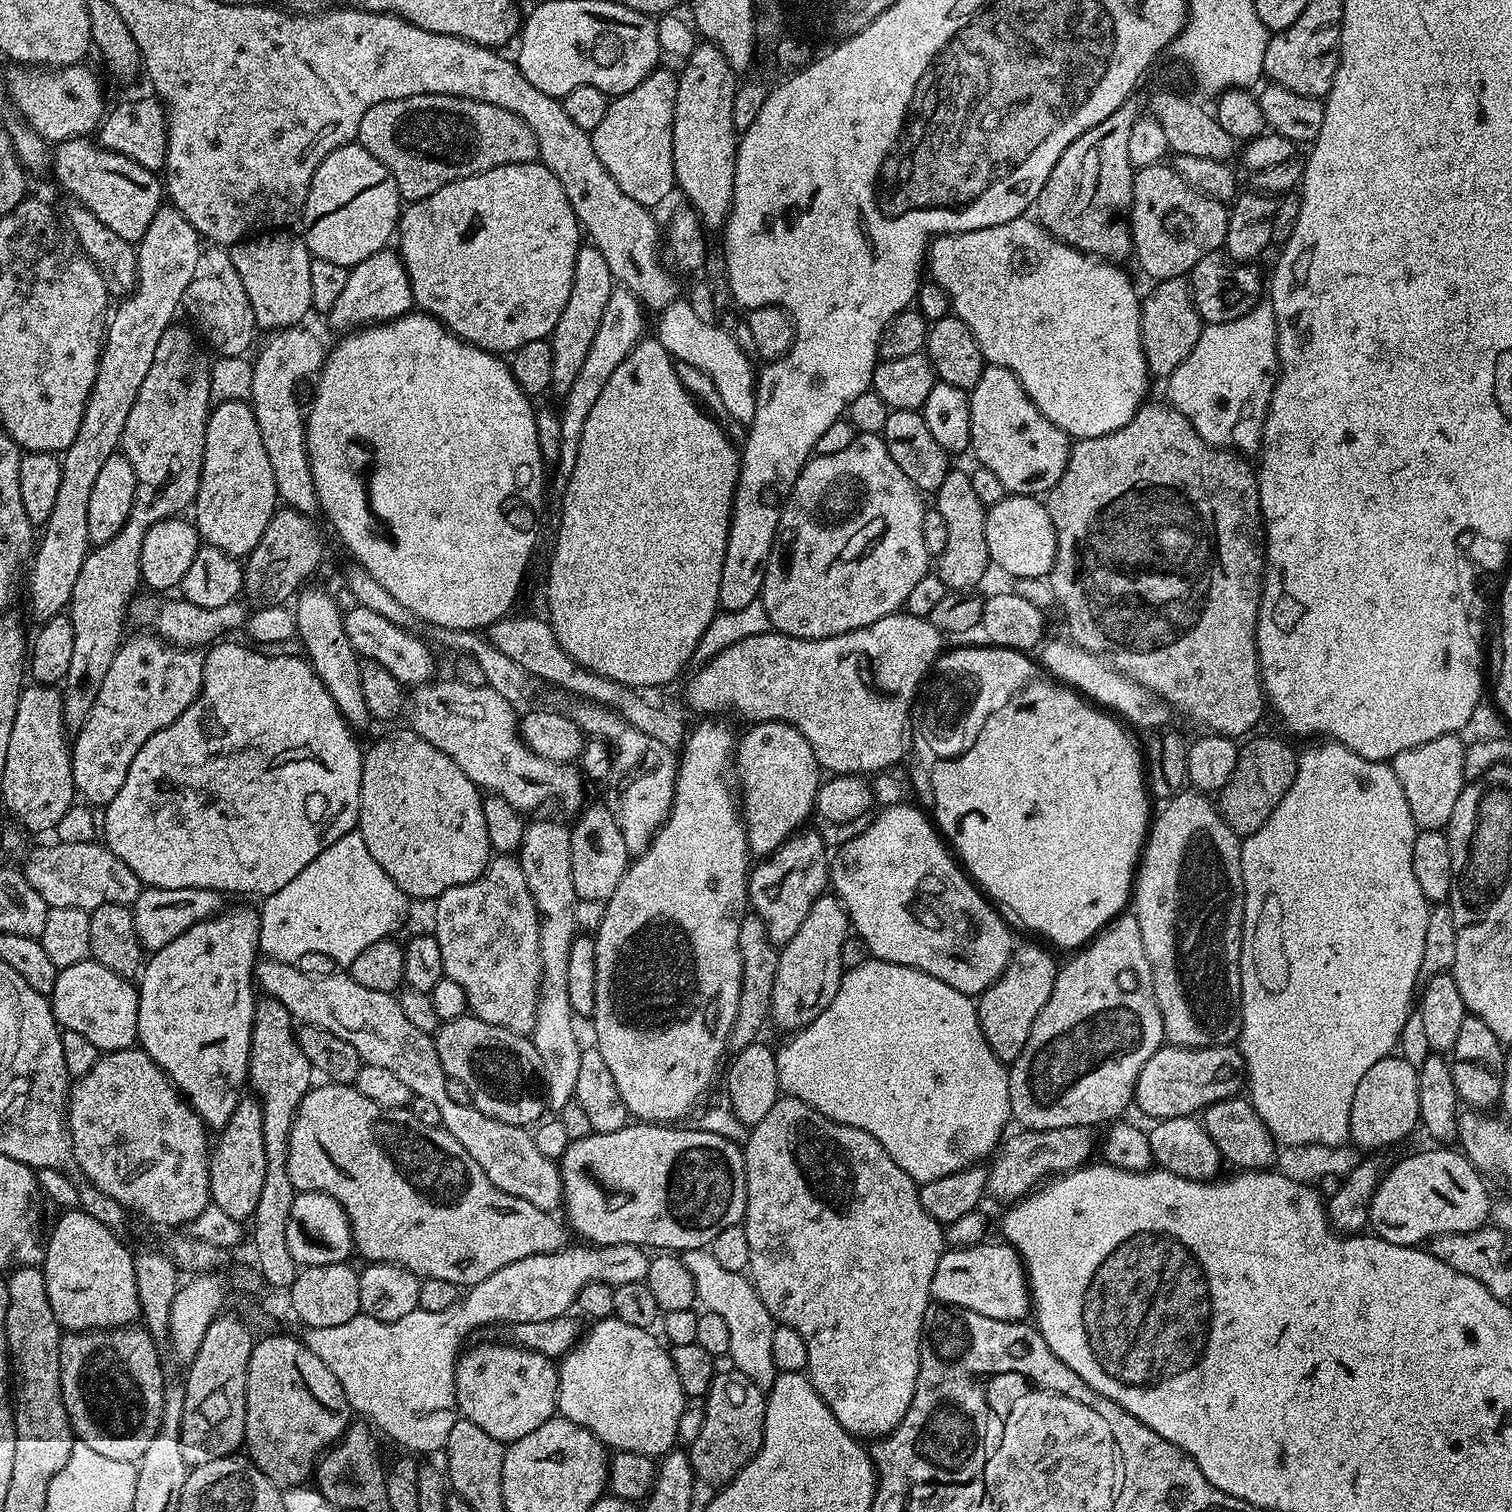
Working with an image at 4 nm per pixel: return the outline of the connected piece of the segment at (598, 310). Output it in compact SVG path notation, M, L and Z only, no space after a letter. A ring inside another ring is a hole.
M590 242L585 243L578 250L578 258L574 262L574 286L570 286L566 310L562 310L562 318L558 318L558 326L554 326L550 337L554 350L554 378L551 386L553 393L565 394L570 386L574 386L578 370L582 370L586 354L590 354L590 342L594 342L594 334L598 334L598 322L602 322L602 313L606 311L606 301L610 299L613 287L610 266L606 266L602 250L598 250Z

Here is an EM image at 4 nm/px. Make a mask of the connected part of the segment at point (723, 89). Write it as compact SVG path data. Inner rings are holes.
M707 42L697 43L696 49L683 61L684 73L679 73L676 82L676 105L672 123L672 157L676 184L684 191L684 196L691 209L700 217L705 229L723 229L728 222L728 211L734 198L734 166L736 165L736 146L738 131L734 124L732 111L738 87L737 73L732 71L730 62L722 50Z

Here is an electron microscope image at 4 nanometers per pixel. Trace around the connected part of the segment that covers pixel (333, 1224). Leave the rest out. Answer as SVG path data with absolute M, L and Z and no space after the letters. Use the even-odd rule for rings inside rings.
M297 1192L294 1198L294 1206L290 1206L290 1218L286 1222L286 1246L290 1249L290 1258L294 1258L294 1262L298 1266L326 1266L327 1264L343 1264L349 1259L348 1255L353 1255L354 1245L352 1243L352 1227L348 1221L348 1215L344 1212L344 1208L334 1198L330 1198L330 1194L322 1194L321 1192Z

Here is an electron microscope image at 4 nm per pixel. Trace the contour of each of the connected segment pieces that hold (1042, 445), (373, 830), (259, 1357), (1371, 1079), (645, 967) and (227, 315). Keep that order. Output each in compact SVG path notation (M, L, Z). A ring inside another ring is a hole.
M988 364L982 378L968 392L970 402L970 445L971 455L976 455L975 463L979 467L990 470L1002 482L1009 493L1017 496L1035 496L1046 494L1062 478L1066 470L1066 462L1070 451L1070 437L1054 422L1050 422L1034 406L1034 402L1026 394L1022 382L1008 368L997 364Z
M404 726L404 728L398 729L397 732L386 733L372 749L367 749L364 752L358 830L362 834L362 842L366 842L366 850L370 850L370 854L373 856L374 862L378 862L378 866L382 866L382 870L386 870L386 874L390 874L390 878L394 878L398 890L405 892L413 901L435 901L436 897L442 895L446 890L450 890L454 886L462 886L466 882L474 882L484 873L494 853L486 830L486 817L482 815L483 805L481 789L476 787L475 782L470 778L466 778L466 774L462 774L462 770L450 757L442 754L442 750L430 746L430 742L426 742L421 736L417 736L411 727Z
M268 1336L265 1340L257 1339L252 1346L250 1354L250 1366L248 1367L248 1377L246 1378L246 1426L244 1427L243 1447L248 1448L246 1451L247 1459L258 1466L258 1470L262 1470L262 1474L266 1474L266 1478L270 1478L270 1482L274 1482L276 1487L281 1490L294 1488L305 1483L304 1480L313 1475L314 1465L320 1460L325 1450L332 1448L340 1439L350 1425L350 1409L348 1399L342 1390L342 1386L338 1382L338 1378L334 1378L334 1374L330 1374L330 1370L326 1370L326 1362L322 1362L322 1358L318 1358L318 1354L314 1354L303 1339L292 1336Z
M1397 1054L1383 1056L1358 1082L1354 1106L1350 1106L1350 1140L1360 1148L1380 1150L1400 1144L1420 1124L1418 1110L1418 1068Z
M704 718L699 721L701 724L698 725L697 728L693 727L691 731L689 731L684 742L684 747L678 756L678 767L676 769L676 793L674 794L674 802L672 803L670 814L668 815L668 821L666 821L666 823L656 831L656 837L652 839L650 846L646 849L646 851L643 852L641 856L635 857L635 859L629 863L626 874L622 878L622 882L618 882L618 890L614 890L614 894L604 904L604 915L601 918L600 925L594 931L594 939L596 941L596 985L594 986L594 1002L596 1003L596 1006L590 1017L590 1023L596 1027L596 1040L594 1040L594 1046L602 1054L602 1059L605 1060L606 1067L610 1069L610 1074L614 1077L614 1086L618 1086L618 1094L622 1094L622 1102L626 1102L629 1117L635 1118L637 1121L647 1122L650 1124L671 1125L673 1122L683 1121L680 1120L683 1116L690 1115L692 1111L695 1113L697 1109L701 1107L700 1099L702 1099L703 1096L711 1090L712 1083L716 1080L716 1075L718 1075L719 1072L721 1075L722 1065L725 1063L724 1051L726 1053L729 1051L730 1045L728 1039L730 1038L732 1027L734 1026L736 1015L738 1014L738 998L740 997L740 991L742 990L742 954L740 953L740 946L738 944L738 930L740 929L740 924L744 921L744 917L750 908L748 902L748 878L750 875L750 863L748 864L748 860L750 861L750 853L748 851L748 830L744 827L742 812L738 807L738 800L734 795L733 785L732 788L728 785L728 776L730 780L730 765L734 760L738 736L737 733L732 733L731 726L724 720L727 719Z
M210 246L201 251L195 266L195 276L187 286L184 298L185 311L188 310L199 323L196 326L197 331L201 332L199 335L217 351L217 355L236 357L247 353L258 325L242 278L238 277L231 253L227 249Z

